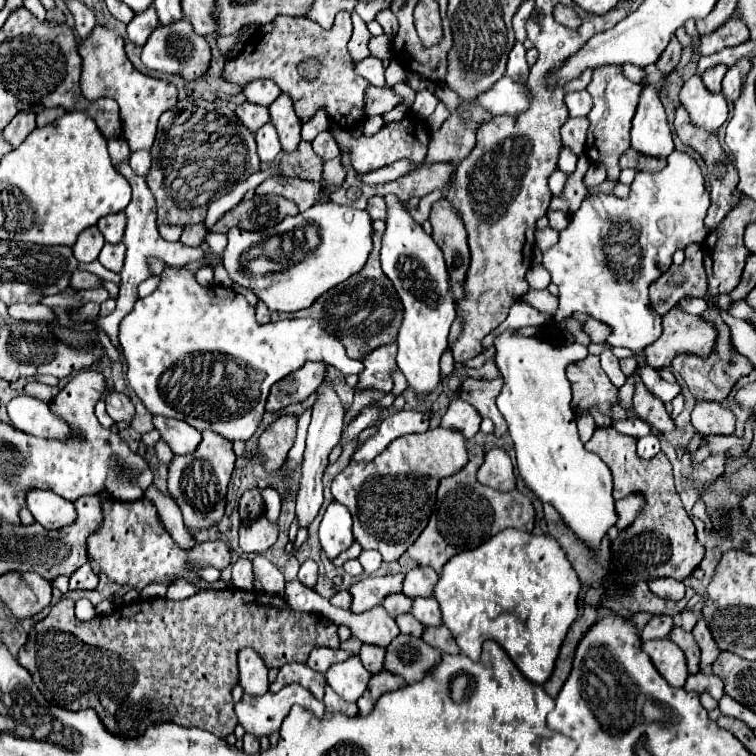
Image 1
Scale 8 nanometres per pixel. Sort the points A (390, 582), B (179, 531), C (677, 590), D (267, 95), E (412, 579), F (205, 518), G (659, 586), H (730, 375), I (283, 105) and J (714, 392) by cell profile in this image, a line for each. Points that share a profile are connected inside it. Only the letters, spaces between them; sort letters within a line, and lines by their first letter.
A
B
C G
D
E
F
H J
I

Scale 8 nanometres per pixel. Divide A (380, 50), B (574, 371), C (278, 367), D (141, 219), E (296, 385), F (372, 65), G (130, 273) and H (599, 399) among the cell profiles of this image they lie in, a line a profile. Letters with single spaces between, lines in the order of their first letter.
A
B H
C
D G
E
F

